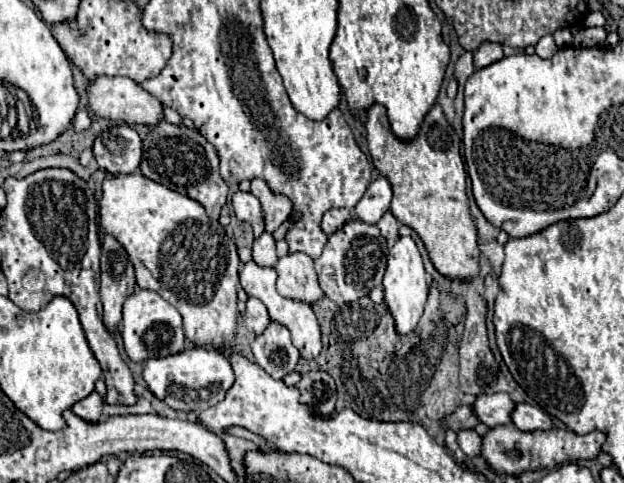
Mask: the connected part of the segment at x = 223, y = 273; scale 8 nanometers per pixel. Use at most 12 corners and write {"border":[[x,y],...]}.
{"border":[[139,170],[101,228],[197,346],[235,336],[239,256],[203,206]]}

